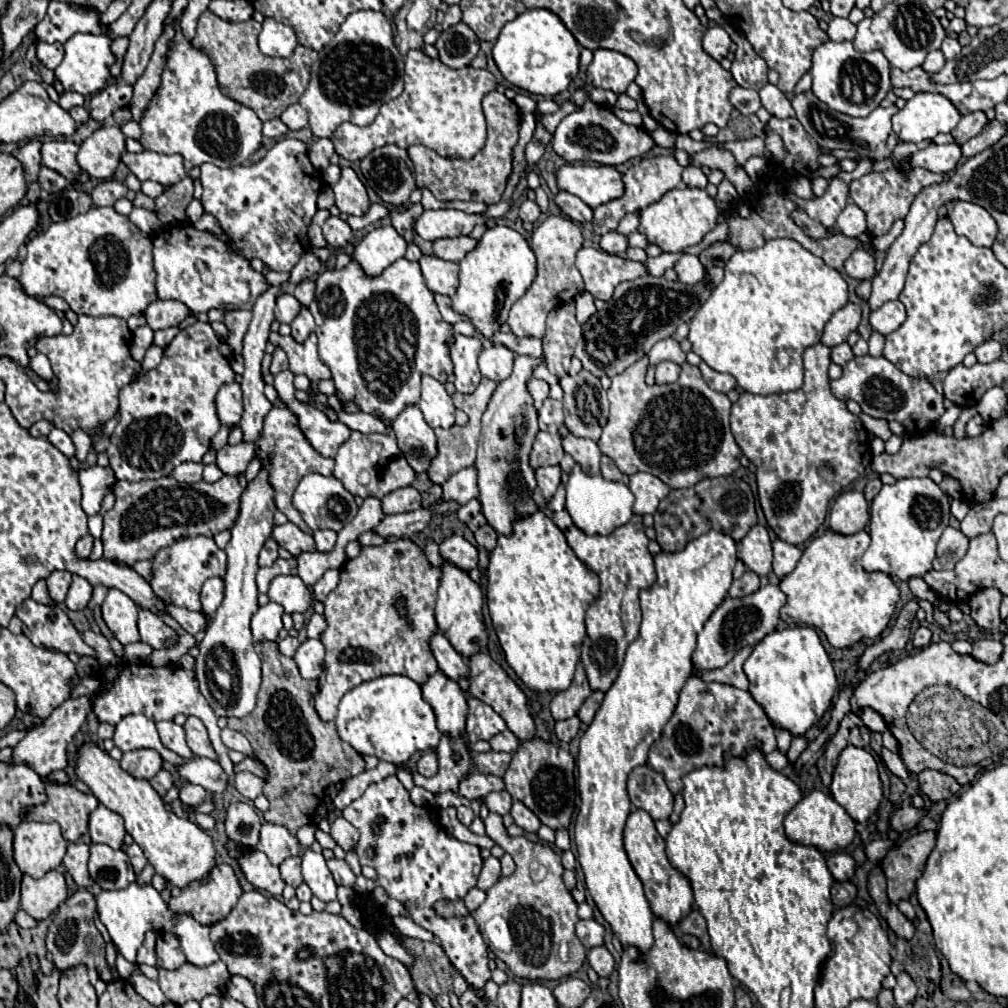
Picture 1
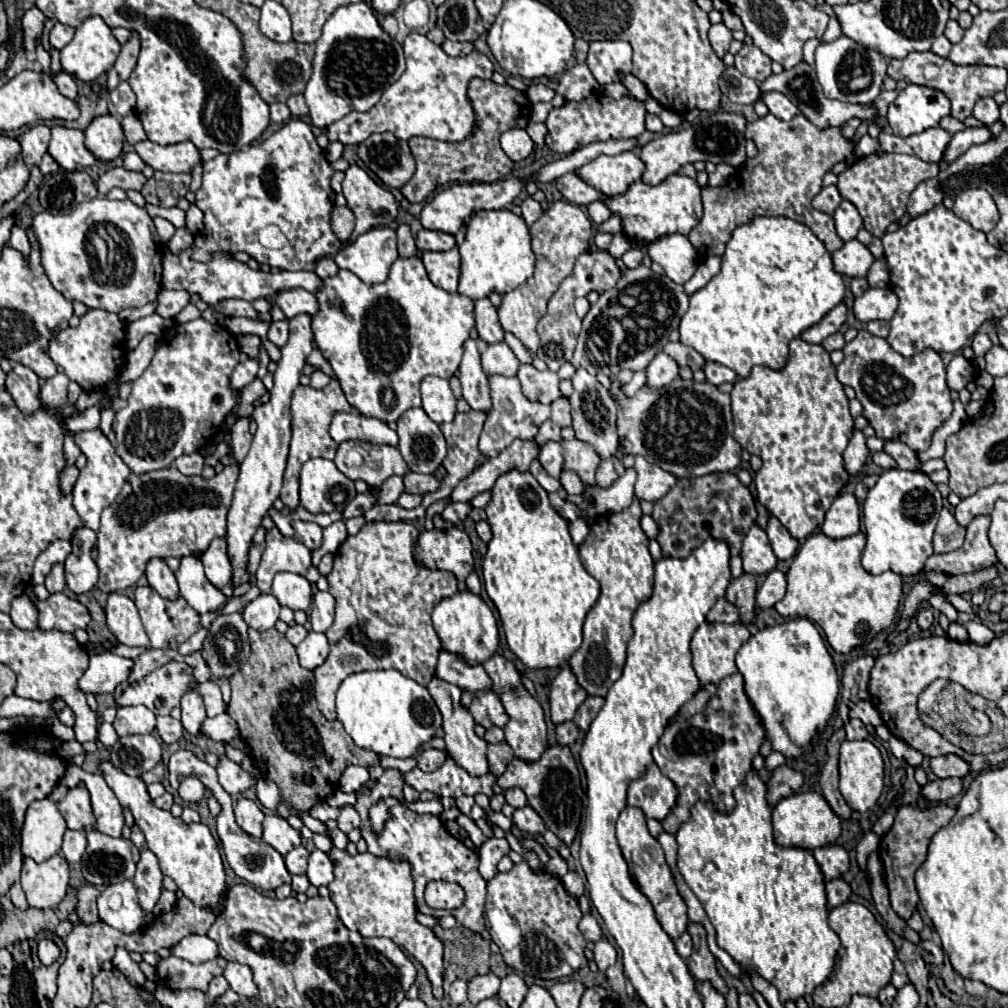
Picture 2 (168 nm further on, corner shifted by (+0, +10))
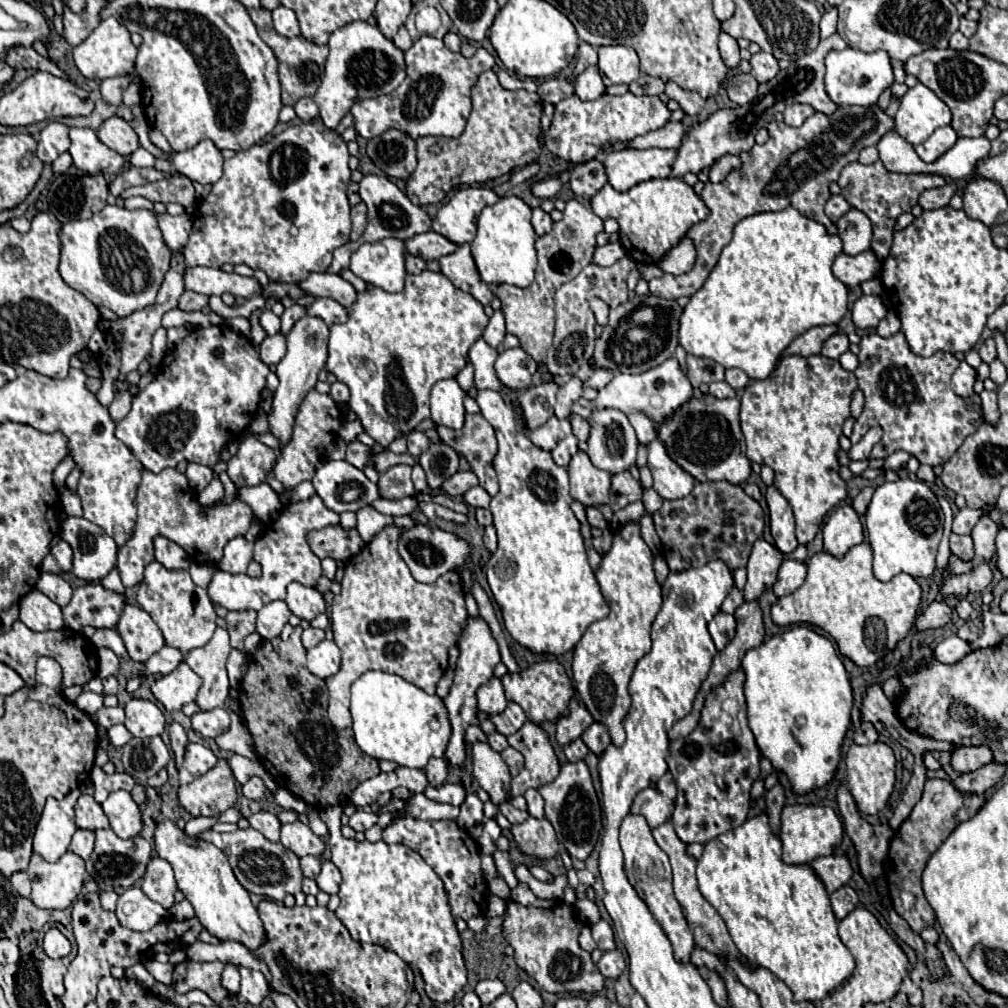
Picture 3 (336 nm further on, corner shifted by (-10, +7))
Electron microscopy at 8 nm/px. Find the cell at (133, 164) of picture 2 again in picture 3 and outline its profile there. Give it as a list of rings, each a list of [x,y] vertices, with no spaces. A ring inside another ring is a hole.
[[[139,147],[135,153],[131,153],[131,155],[129,155],[129,161],[131,161],[131,165],[133,165],[133,167],[153,167],[155,157],[153,157],[147,149]]]

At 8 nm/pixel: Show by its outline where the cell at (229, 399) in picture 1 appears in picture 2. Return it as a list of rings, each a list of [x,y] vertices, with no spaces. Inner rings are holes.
[[[245,360],[245,362],[239,362],[231,374],[231,390],[235,394],[241,394],[245,386],[249,386],[255,376],[257,376],[257,370],[259,370],[259,364],[257,360]]]

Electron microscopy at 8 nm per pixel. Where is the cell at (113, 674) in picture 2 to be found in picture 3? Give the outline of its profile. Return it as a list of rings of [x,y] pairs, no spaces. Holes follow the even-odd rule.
[[[165,645],[159,653],[155,653],[155,655],[145,663],[145,669],[147,669],[147,673],[169,675],[169,673],[175,671],[183,661],[185,661],[185,655],[183,655],[179,649]]]

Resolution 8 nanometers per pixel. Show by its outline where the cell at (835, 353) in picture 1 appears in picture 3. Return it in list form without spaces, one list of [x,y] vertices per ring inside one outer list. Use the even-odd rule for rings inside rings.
[[[835,333],[831,335],[825,343],[823,343],[823,349],[821,349],[821,355],[823,357],[829,357],[829,359],[839,359],[841,353],[845,353],[849,349],[849,339],[845,333]]]

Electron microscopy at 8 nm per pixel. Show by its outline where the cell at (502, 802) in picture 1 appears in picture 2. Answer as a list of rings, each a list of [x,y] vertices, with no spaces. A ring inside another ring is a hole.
[[[509,788],[509,790],[503,792],[503,796],[505,796],[505,802],[511,804],[513,808],[521,808],[521,806],[527,804],[527,798],[519,788]]]

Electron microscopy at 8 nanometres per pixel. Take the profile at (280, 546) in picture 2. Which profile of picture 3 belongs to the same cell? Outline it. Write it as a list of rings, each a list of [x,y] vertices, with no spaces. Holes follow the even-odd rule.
[[[313,493],[305,501],[287,505],[273,523],[265,525],[267,529],[255,541],[253,558],[263,567],[261,579],[253,579],[244,574],[233,575],[219,570],[213,575],[211,585],[207,587],[211,601],[227,607],[229,611],[247,611],[247,609],[259,611],[263,605],[271,601],[285,599],[285,589],[291,581],[299,581],[301,585],[315,587],[317,579],[321,577],[321,561],[311,551],[307,535],[319,527],[323,529],[327,525],[337,525],[337,523],[339,523],[339,515],[331,513],[331,509],[327,509],[323,501],[319,501],[317,493]]]

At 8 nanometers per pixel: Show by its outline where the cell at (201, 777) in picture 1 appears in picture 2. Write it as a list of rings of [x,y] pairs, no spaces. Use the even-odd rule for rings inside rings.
[[[225,754],[219,756],[215,770],[217,770],[217,776],[219,776],[221,786],[223,786],[229,794],[233,794],[233,796],[245,792],[249,786],[255,784],[255,780],[253,780],[247,772],[243,772],[239,764],[231,762]]]

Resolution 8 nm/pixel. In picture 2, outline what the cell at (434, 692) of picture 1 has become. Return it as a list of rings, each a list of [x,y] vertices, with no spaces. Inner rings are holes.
[[[433,678],[429,684],[427,684],[427,690],[429,694],[433,696],[441,716],[443,716],[443,732],[445,732],[445,744],[447,744],[447,752],[449,756],[461,766],[465,768],[471,776],[481,776],[481,774],[487,774],[489,768],[487,768],[487,742],[483,738],[479,738],[475,734],[475,722],[473,722],[473,716],[469,714],[469,710],[461,704],[461,688],[459,686],[453,686],[441,678]]]

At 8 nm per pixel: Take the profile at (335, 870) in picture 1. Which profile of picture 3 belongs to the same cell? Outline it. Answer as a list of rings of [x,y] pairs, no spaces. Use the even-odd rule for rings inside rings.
[[[307,805],[307,819],[309,819],[309,827],[311,827],[311,831],[313,831],[315,835],[319,835],[319,837],[327,835],[327,825],[325,825],[323,819],[319,817],[317,809],[311,809],[311,805]]]

